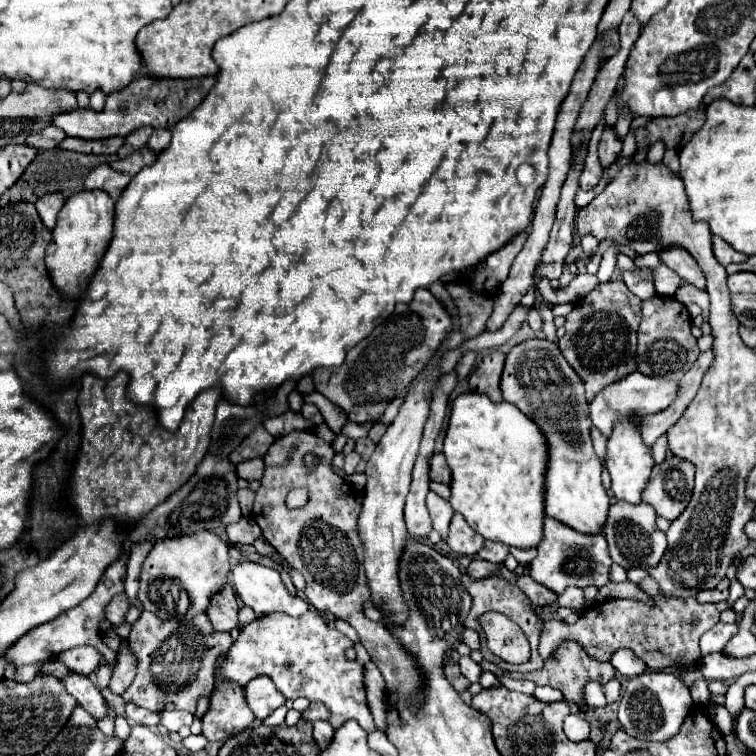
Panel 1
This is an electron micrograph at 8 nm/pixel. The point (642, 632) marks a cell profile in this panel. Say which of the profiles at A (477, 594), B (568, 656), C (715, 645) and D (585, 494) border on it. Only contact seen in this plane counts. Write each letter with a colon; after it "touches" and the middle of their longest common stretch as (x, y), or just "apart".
A: touches (540, 634)
B: touches (581, 647)
C: touches (702, 635)
D: apart

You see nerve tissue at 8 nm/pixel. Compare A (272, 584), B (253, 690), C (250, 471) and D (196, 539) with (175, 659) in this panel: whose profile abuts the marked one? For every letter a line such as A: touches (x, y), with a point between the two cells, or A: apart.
A: apart
B: apart
C: apart
D: touches (194, 617)

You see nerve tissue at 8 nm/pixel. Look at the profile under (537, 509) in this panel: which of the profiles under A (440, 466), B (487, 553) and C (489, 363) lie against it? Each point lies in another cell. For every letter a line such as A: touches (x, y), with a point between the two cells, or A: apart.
A: touches (448, 466)
B: touches (498, 541)
C: touches (487, 396)

